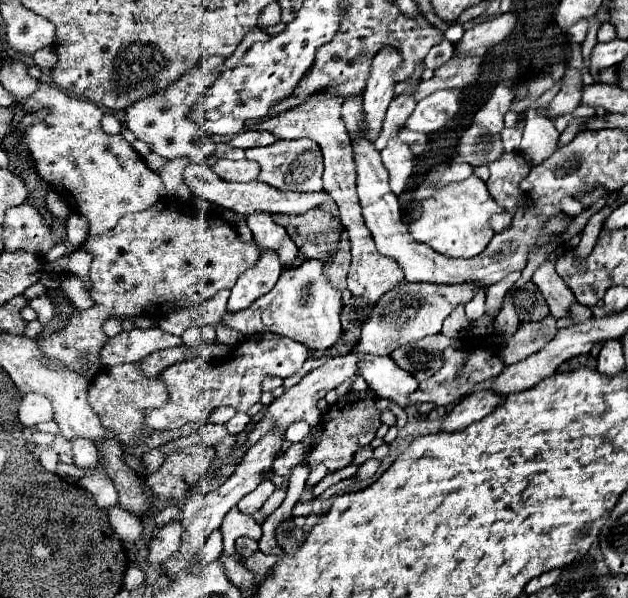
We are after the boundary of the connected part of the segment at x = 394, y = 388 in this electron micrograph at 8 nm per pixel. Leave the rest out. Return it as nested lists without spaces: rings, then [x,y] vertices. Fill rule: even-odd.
[[[362,355],[362,359],[358,359],[358,375],[364,377],[374,395],[392,399],[400,407],[406,407],[408,393],[418,387],[414,375],[402,371],[390,357]]]

